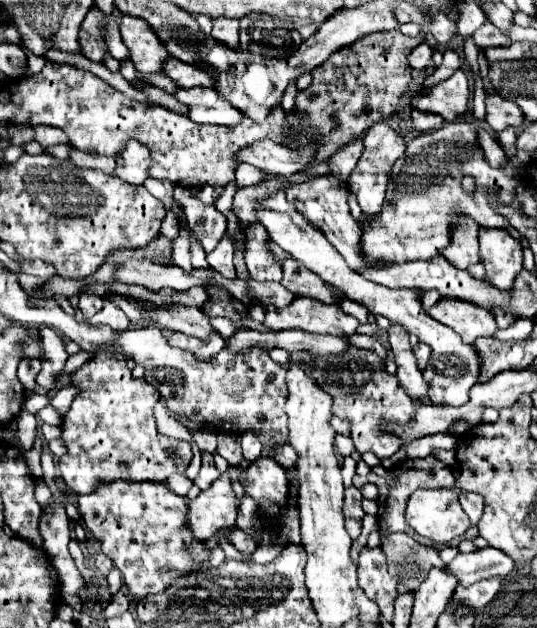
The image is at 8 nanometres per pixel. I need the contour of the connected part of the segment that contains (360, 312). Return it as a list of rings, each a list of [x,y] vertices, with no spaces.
[[[345,296],[341,297],[340,306],[344,312],[357,318],[361,324],[368,323],[369,312],[363,306],[357,304],[356,302],[349,300]]]

